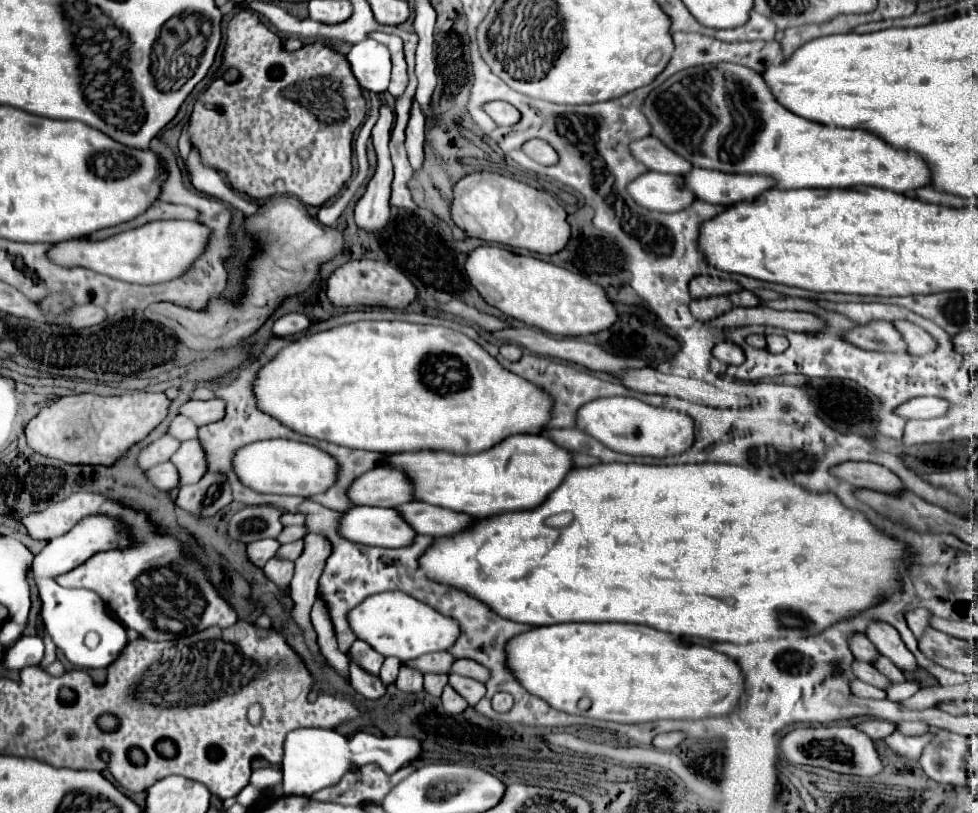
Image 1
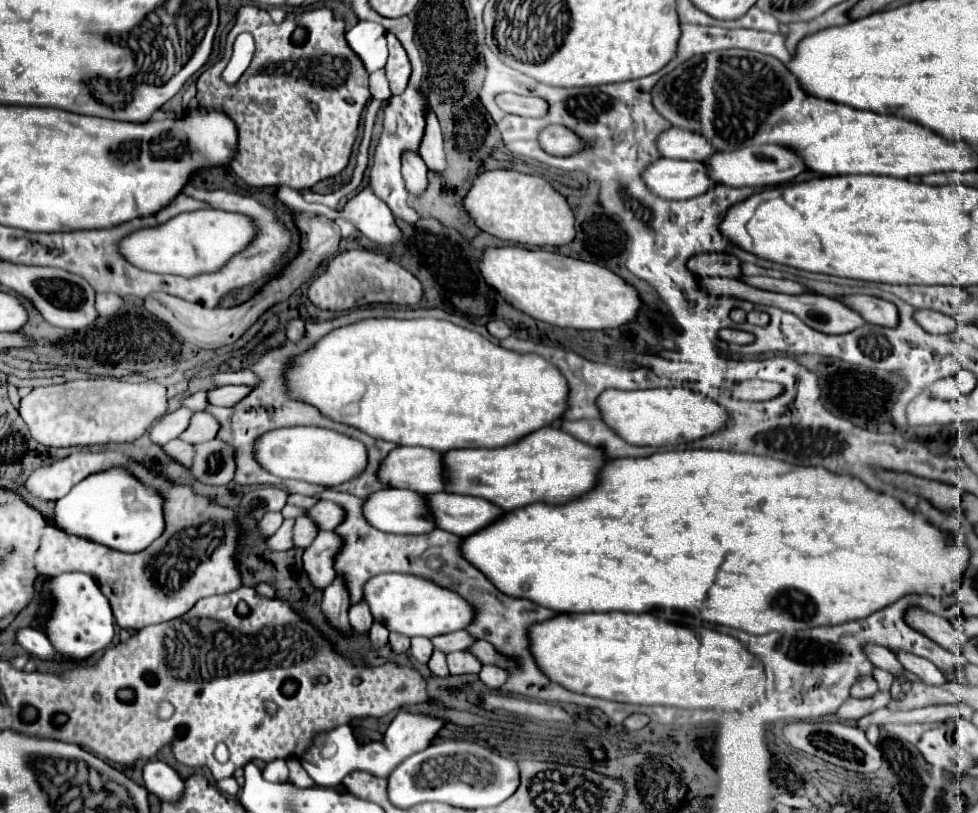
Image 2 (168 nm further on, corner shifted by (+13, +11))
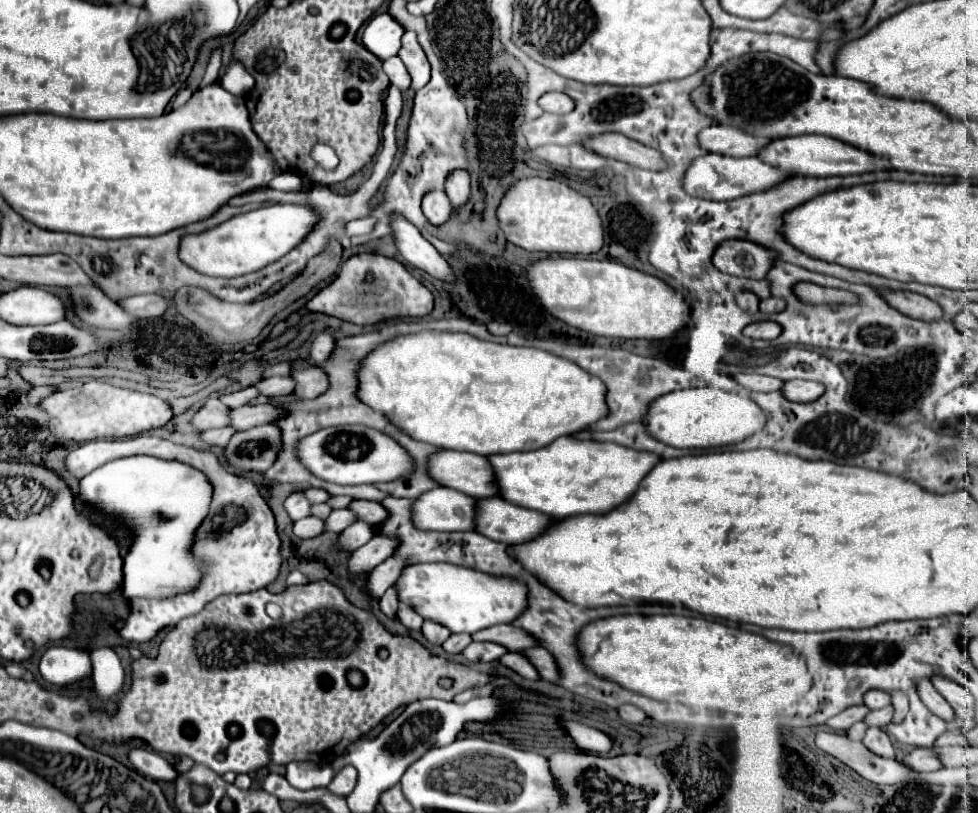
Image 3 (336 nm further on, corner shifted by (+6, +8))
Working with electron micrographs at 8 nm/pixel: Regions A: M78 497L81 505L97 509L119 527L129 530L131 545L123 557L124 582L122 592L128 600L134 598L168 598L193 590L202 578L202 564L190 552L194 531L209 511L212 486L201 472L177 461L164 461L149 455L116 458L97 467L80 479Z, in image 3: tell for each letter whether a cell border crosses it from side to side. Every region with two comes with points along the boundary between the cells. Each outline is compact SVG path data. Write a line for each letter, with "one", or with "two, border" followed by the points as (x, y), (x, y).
A: one

